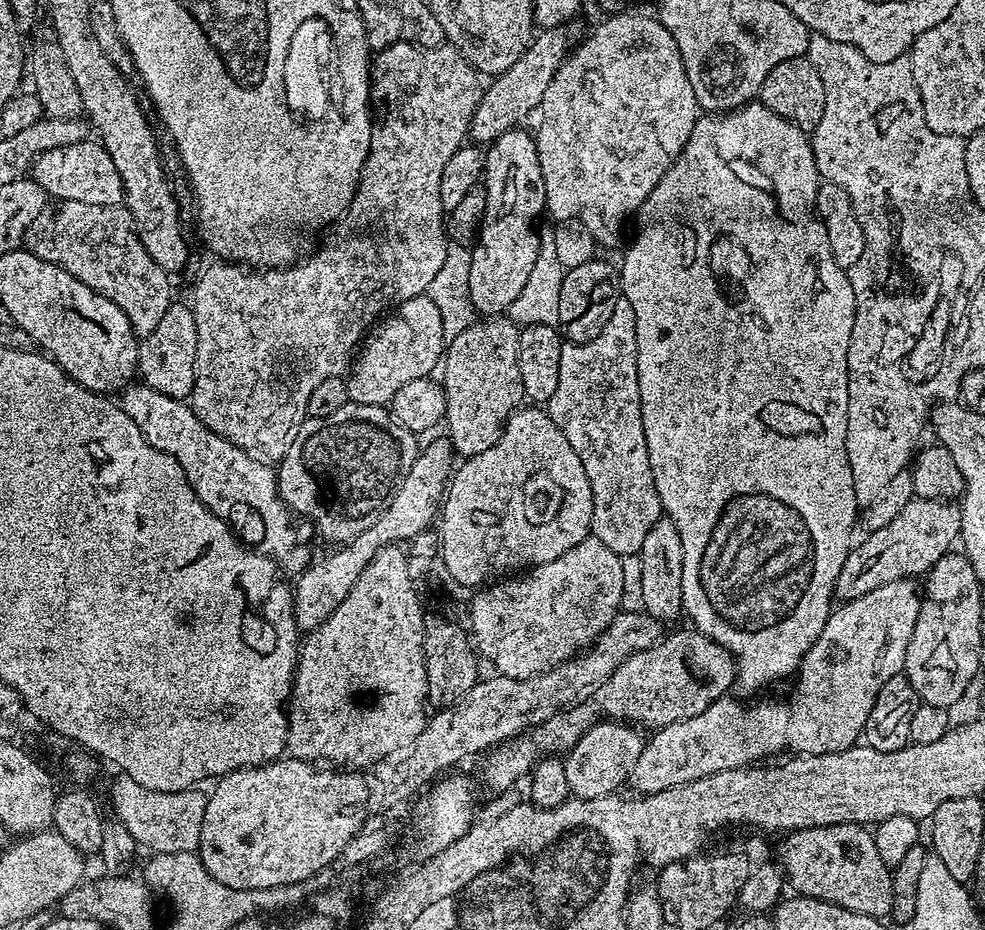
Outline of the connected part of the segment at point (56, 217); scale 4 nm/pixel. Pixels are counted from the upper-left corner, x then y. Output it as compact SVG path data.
M58 200L49 203L47 208L34 218L26 237L27 247L38 258L64 268L74 278L78 278L90 290L110 298L132 322L137 337L149 336L158 330L158 322L166 315L166 310L174 303L170 274L142 246L140 235L136 233L136 226L132 216L124 206L94 206L90 202L74 202L73 200Z

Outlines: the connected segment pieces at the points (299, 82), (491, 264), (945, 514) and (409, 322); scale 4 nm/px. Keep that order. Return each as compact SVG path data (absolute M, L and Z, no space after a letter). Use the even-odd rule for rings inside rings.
M310 18L298 26L290 42L290 54L286 54L286 102L293 117L308 122L320 122L328 112L328 103L332 100L332 80L328 71L334 68L334 37L332 27L324 20Z
M523 127L511 128L506 134L502 134L499 138L492 141L490 147L486 152L486 159L484 161L484 179L482 187L484 193L488 195L486 198L486 210L484 211L484 219L482 227L479 229L480 235L480 248L471 250L470 252L470 292L475 311L484 318L496 318L501 314L507 313L509 306L512 305L514 300L522 294L522 288L526 286L526 278L530 278L530 270L534 270L534 262L538 262L538 250L540 249L540 242L542 239L541 233L536 233L536 219L540 216L540 211L543 213L546 208L546 182L542 178L542 166L538 158L538 150L536 149L536 141L533 133L530 131L524 132Z
M912 498L912 501L889 524L874 529L861 544L859 541L849 551L844 568L836 579L835 599L840 602L847 602L854 598L862 598L862 594L870 594L870 590L878 590L878 586L886 586L886 582L923 577L936 565L938 558L947 556L953 551L952 543L955 545L959 541L961 526L962 514L960 513L959 503Z
M425 294L397 304L363 341L358 359L347 377L348 399L354 404L387 405L406 382L414 382L423 376L431 377L445 352L443 314L434 301Z

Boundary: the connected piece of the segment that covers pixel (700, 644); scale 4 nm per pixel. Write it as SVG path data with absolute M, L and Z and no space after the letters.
M695 630L687 631L672 632L669 636L667 633L653 648L633 652L618 670L614 670L614 674L610 674L610 678L571 708L554 714L554 718L546 718L515 740L504 741L487 757L485 782L492 788L510 787L519 776L527 777L533 766L545 756L569 753L578 738L603 719L655 730L694 718L714 701L725 699L729 695L728 687L733 687L736 681L736 657L708 636Z

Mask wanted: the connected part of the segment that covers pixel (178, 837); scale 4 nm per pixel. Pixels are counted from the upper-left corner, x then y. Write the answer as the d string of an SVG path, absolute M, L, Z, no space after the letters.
M120 774L112 784L112 808L119 827L132 835L133 841L157 852L196 852L200 846L202 818L206 814L208 796L195 787L182 792L159 792L141 786L134 778Z

